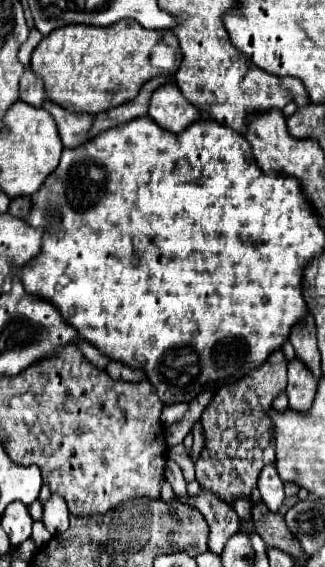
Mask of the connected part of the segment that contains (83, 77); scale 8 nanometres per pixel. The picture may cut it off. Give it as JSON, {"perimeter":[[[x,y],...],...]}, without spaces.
{"perimeter":[[[129,19],[117,21],[109,27],[69,25],[55,29],[41,39],[31,57],[31,71],[43,79],[49,101],[71,113],[97,115],[131,101],[151,77],[175,73],[179,63],[175,63],[173,69],[157,69],[149,63],[151,49],[157,43],[167,43],[173,49],[179,49],[177,37],[171,31],[149,31]]]}

